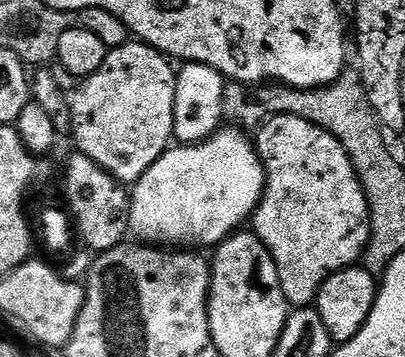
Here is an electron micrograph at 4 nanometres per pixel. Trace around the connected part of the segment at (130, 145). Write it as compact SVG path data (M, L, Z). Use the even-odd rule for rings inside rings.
M139 39L129 40L126 45L108 50L106 59L94 75L83 78L70 97L72 127L70 137L76 140L75 148L94 159L109 175L125 187L135 186L137 181L150 171L152 164L168 152L174 138L174 91L177 70L173 62Z

